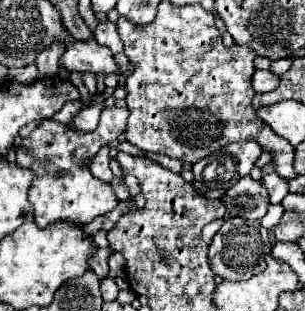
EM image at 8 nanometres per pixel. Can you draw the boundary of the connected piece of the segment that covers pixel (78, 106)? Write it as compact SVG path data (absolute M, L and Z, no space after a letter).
M80 100L68 102L53 116L53 119L62 124L68 125L82 109L82 105L83 104Z

